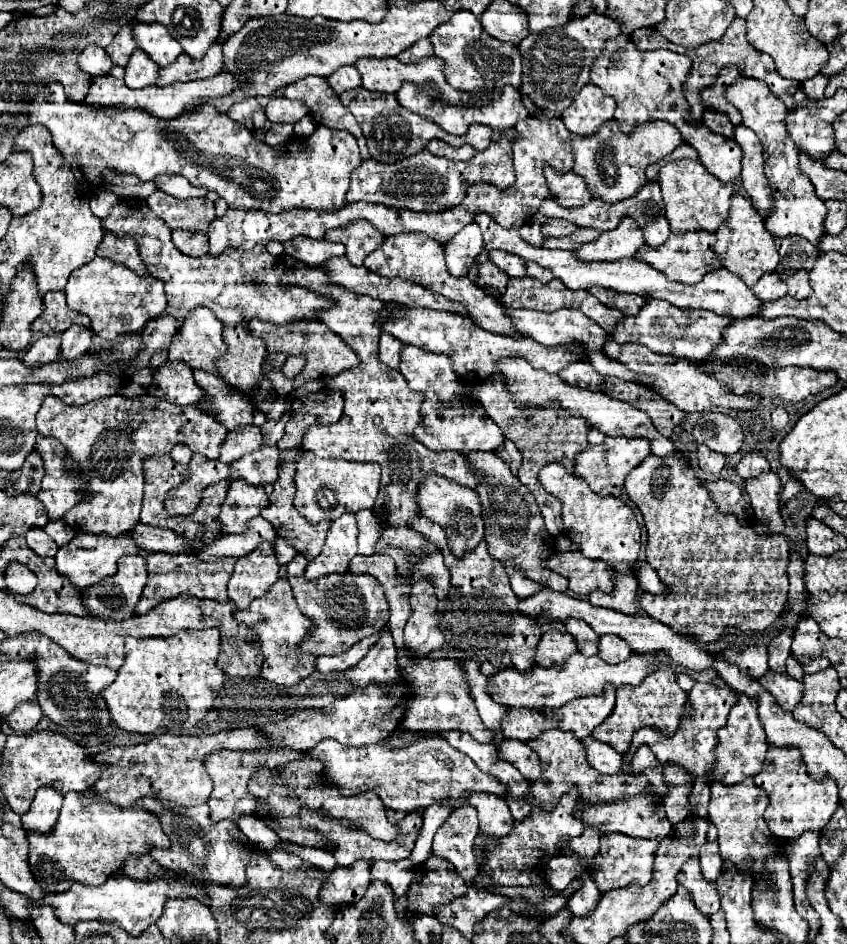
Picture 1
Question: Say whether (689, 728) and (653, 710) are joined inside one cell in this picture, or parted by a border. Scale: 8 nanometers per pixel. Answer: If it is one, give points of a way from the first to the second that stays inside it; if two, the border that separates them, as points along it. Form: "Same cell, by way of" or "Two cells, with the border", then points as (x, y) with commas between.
Two cells, with the border (632, 744), (634, 735), (640, 729), (646, 727), (649, 727), (651, 730), (658, 730), (665, 738), (673, 737), (680, 726), (681, 718), (685, 716)

